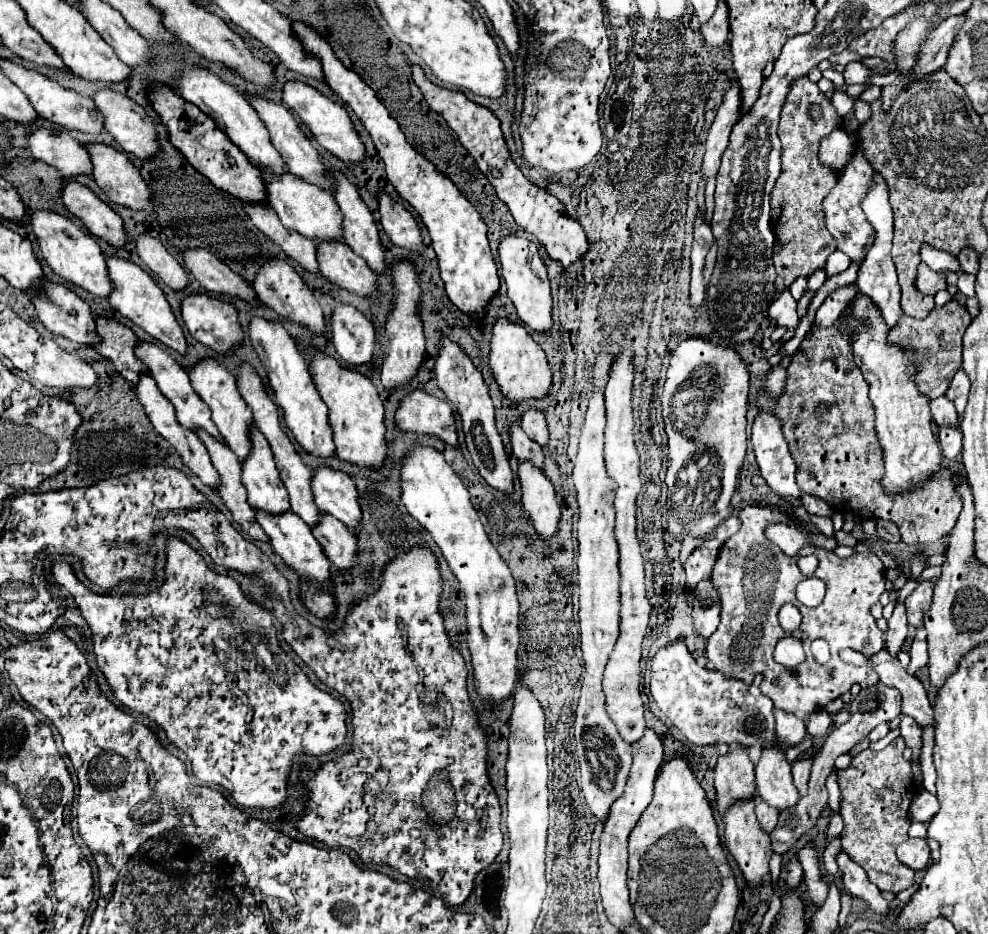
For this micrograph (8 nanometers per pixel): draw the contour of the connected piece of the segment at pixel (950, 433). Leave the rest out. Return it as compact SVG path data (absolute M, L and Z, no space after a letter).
M955 425L937 427L937 439L941 445L943 457L955 459L961 453L961 435L959 435L959 429Z

